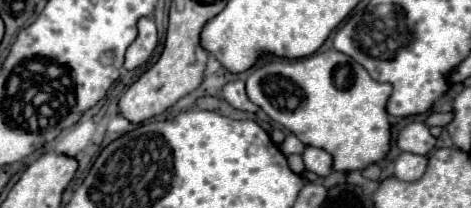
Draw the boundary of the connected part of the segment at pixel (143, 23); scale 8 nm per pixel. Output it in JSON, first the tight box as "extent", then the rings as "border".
{"extent":[125,17,157,69],"border":[[[141,17],[137,23],[137,29],[139,29],[139,35],[131,43],[131,47],[127,49],[127,55],[125,55],[127,69],[141,67],[157,47],[157,27],[151,17]]]}

